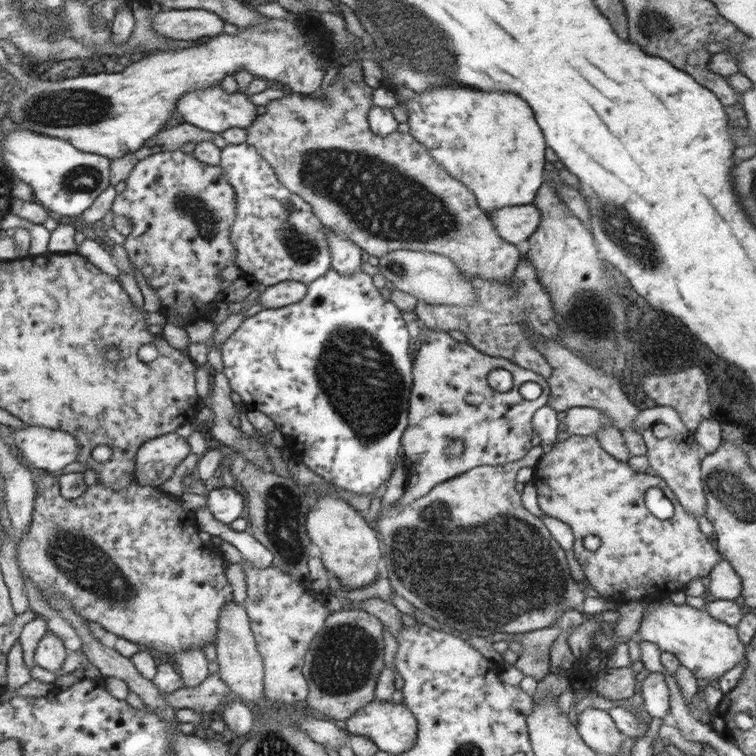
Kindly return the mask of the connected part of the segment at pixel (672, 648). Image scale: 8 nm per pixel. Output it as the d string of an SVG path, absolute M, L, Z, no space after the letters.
M661 604L647 617L641 618L638 626L639 640L652 642L660 651L674 654L681 666L691 671L699 684L713 685L722 674L746 659L746 647L738 639L735 627L714 619L704 608L689 605Z

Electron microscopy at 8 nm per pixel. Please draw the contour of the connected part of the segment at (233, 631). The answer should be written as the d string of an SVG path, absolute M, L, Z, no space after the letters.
M237 603L225 604L219 616L216 640L214 647L216 648L216 662L218 664L217 675L220 680L226 684L226 687L237 694L243 702L255 702L261 698L261 655L255 650L253 642L254 634L249 630L251 622L247 622L244 607Z

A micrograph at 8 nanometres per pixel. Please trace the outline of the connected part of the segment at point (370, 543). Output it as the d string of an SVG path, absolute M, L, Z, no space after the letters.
M322 492L322 497L307 510L304 527L309 540L319 549L324 569L329 576L335 576L341 586L360 588L377 578L377 560L381 552L375 532L363 522L361 514L342 498Z

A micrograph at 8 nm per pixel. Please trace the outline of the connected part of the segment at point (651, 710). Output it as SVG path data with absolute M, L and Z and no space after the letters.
M651 672L642 681L640 696L643 699L643 709L651 719L670 720L668 692L662 672Z

